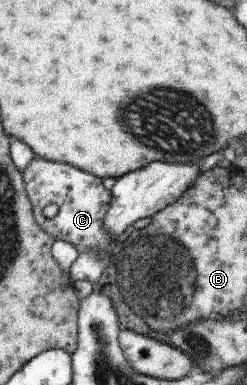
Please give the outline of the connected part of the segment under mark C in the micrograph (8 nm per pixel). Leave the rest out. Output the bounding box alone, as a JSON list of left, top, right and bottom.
[22,156,116,257]

